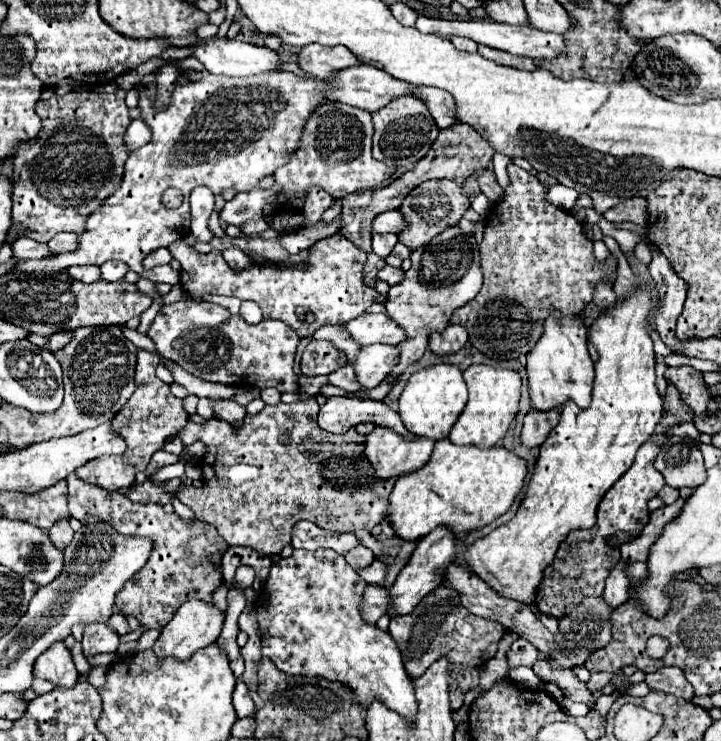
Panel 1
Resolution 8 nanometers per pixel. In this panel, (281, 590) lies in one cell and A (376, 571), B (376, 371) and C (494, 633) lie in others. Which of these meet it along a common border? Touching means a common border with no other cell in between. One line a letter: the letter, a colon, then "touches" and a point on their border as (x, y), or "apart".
A: touches (360, 577)
B: apart
C: touches (400, 654)

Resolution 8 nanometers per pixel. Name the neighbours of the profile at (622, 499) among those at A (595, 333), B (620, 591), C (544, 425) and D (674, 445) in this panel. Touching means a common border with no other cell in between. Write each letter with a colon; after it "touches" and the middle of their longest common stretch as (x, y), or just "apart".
A: touches (598, 503)
B: touches (608, 575)
C: apart
D: touches (654, 459)

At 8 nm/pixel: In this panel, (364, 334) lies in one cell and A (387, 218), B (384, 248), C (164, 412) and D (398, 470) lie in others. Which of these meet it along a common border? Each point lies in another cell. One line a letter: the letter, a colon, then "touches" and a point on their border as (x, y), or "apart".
A: apart
B: apart
C: apart
D: apart

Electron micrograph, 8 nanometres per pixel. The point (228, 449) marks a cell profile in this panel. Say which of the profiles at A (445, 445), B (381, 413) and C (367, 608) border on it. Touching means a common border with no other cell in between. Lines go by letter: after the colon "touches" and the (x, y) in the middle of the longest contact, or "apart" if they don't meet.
A: touches (388, 497)
B: touches (327, 430)
C: apart

